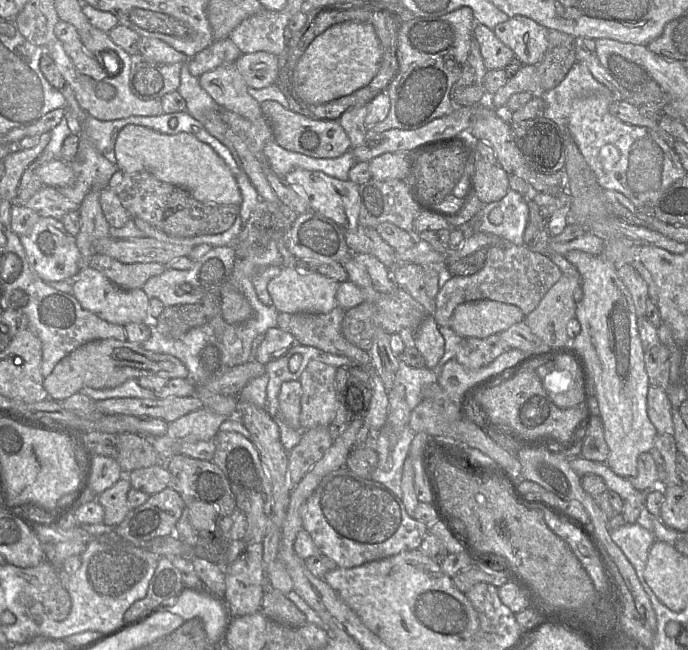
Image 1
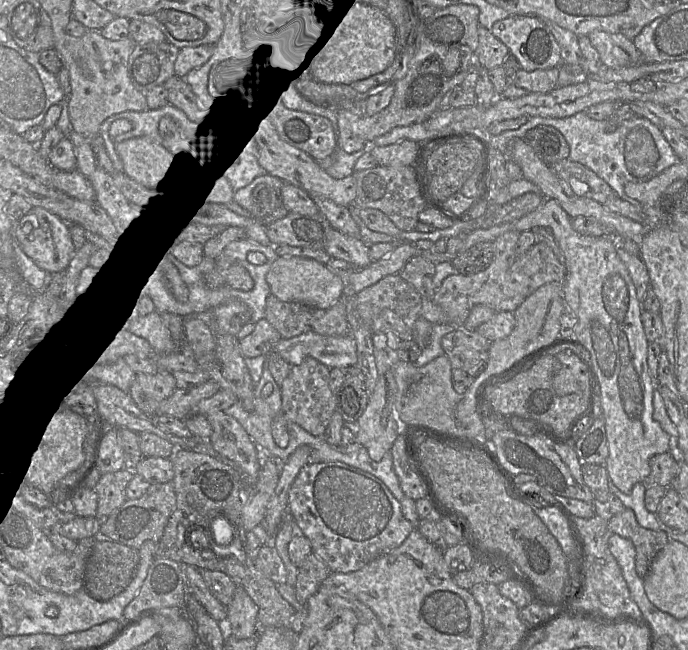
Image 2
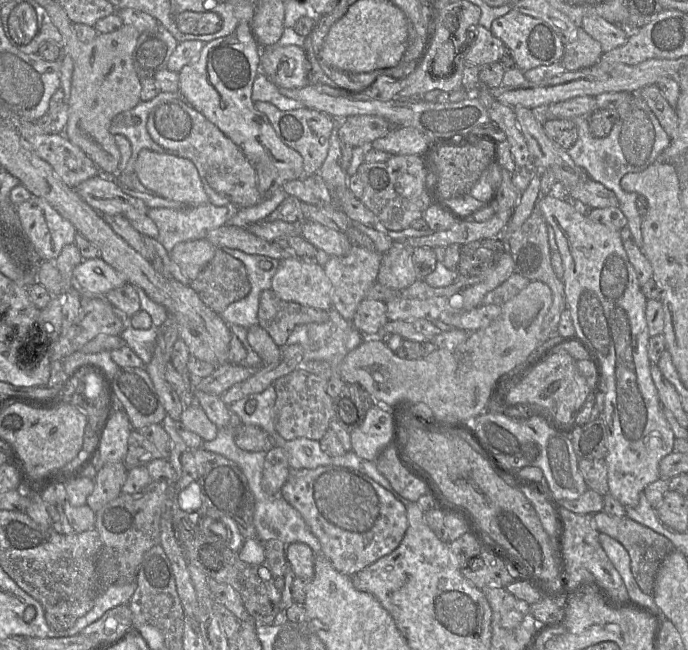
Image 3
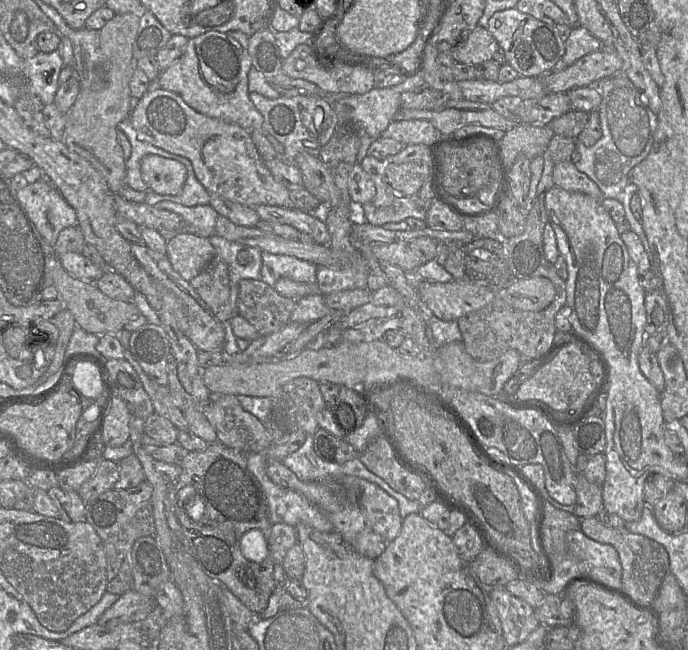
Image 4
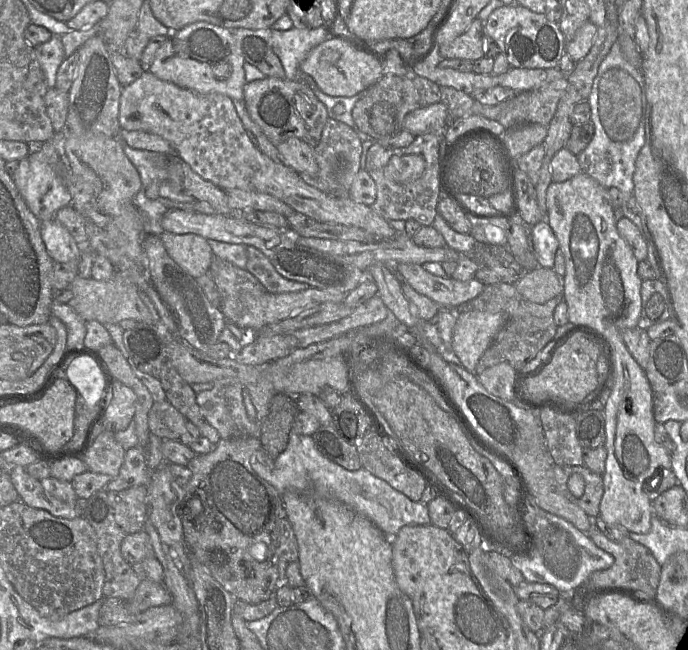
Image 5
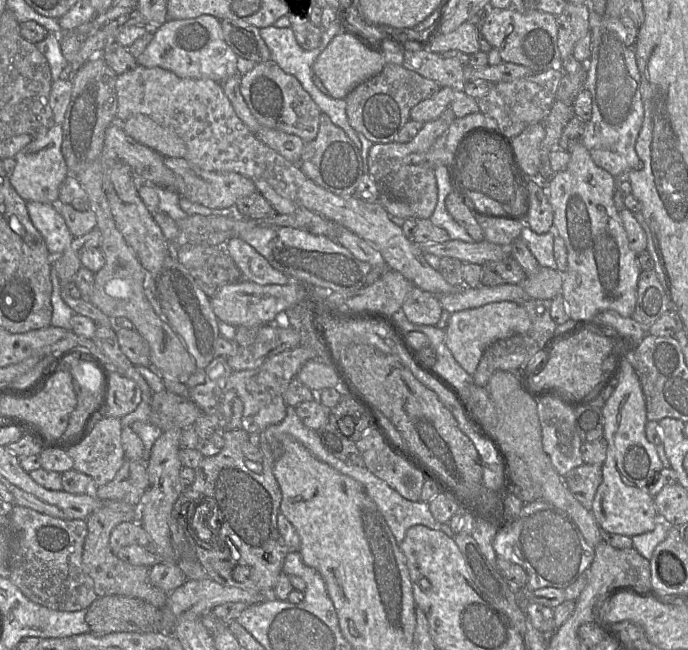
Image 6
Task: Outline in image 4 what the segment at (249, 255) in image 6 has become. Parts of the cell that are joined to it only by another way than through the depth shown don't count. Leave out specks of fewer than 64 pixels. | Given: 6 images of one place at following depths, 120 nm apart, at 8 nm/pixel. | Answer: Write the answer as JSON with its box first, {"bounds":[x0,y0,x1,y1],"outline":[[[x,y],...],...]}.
{"bounds":[261,252,318,289],"outline":[[[262,252],[261,279],[275,289],[276,282],[281,278],[289,278],[297,282],[317,283],[318,266],[305,260],[294,257]]]}

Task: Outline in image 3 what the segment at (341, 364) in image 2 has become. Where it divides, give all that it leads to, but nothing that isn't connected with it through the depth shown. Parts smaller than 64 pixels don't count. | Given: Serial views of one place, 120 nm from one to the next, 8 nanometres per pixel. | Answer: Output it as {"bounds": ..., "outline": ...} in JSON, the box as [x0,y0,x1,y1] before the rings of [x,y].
{"bounds":[283,307,364,368],"outline":[[[334,307],[328,310],[328,314],[329,319],[325,323],[310,323],[297,326],[283,347],[299,344],[304,349],[305,361],[326,361],[337,368],[347,354],[360,345],[364,336],[354,326],[353,322],[345,320]]]}

